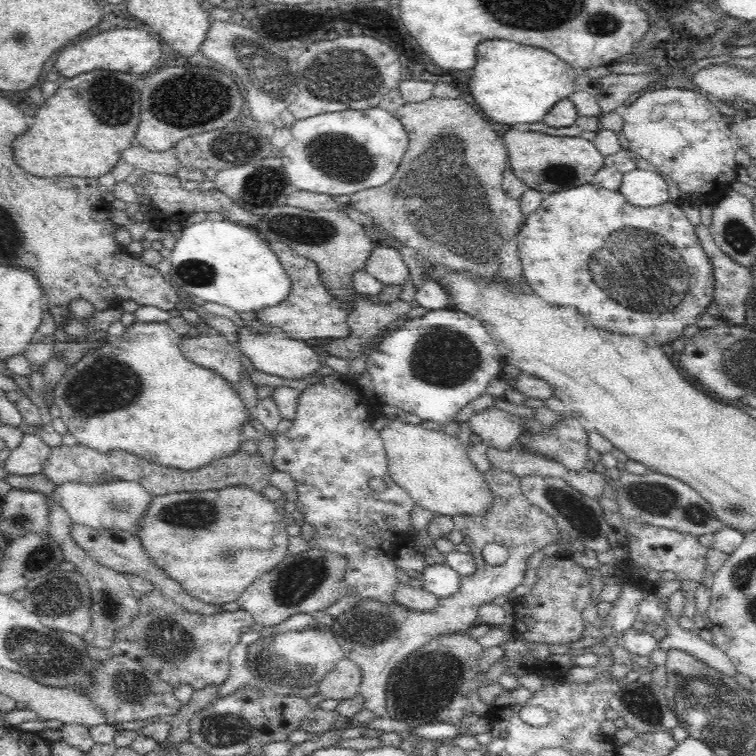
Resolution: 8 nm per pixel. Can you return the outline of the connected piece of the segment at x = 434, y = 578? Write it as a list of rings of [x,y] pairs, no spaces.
[[[446,563],[426,564],[422,572],[423,587],[440,596],[448,596],[456,592],[460,586],[460,576]]]

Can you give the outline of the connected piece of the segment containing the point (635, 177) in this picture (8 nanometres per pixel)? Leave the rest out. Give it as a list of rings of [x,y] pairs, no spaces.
[[[637,168],[623,174],[619,192],[637,207],[665,204],[669,199],[667,183],[657,172]]]

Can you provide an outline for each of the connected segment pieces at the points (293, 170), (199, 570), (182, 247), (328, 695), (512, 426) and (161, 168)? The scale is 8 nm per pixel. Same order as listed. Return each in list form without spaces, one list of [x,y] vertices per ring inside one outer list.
[[[378,106],[366,110],[348,109],[317,114],[298,120],[289,126],[291,140],[281,151],[283,167],[288,181],[298,190],[324,195],[352,195],[353,193],[383,186],[396,172],[406,148],[408,133],[391,112]]]
[[[238,484],[220,490],[171,492],[153,496],[141,520],[139,539],[153,563],[167,576],[177,580],[185,592],[204,602],[226,604],[237,601],[252,582],[269,573],[289,554],[289,522],[264,494]]]
[[[209,220],[188,225],[183,223],[182,236],[172,250],[172,270],[169,273],[177,286],[188,295],[198,296],[205,302],[217,302],[239,312],[256,312],[282,302],[288,296],[290,280],[282,269],[276,254],[250,227],[241,226],[230,220]]]
[[[344,656],[336,668],[328,672],[316,686],[325,699],[342,701],[360,694],[362,682],[360,667]]]
[[[496,407],[484,408],[467,420],[472,433],[478,434],[483,444],[498,450],[510,450],[516,438],[523,434],[521,417]]]
[[[133,142],[120,152],[120,159],[134,166],[137,174],[150,171],[174,175],[176,172],[176,155],[172,149],[162,150],[162,152],[152,151],[140,143]]]

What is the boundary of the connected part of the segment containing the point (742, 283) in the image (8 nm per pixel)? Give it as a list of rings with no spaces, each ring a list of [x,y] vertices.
[[[696,227],[696,235],[708,256],[714,273],[713,300],[719,307],[720,317],[728,324],[746,325],[746,301],[751,293],[754,277],[748,269],[726,257],[712,240],[709,228]]]

